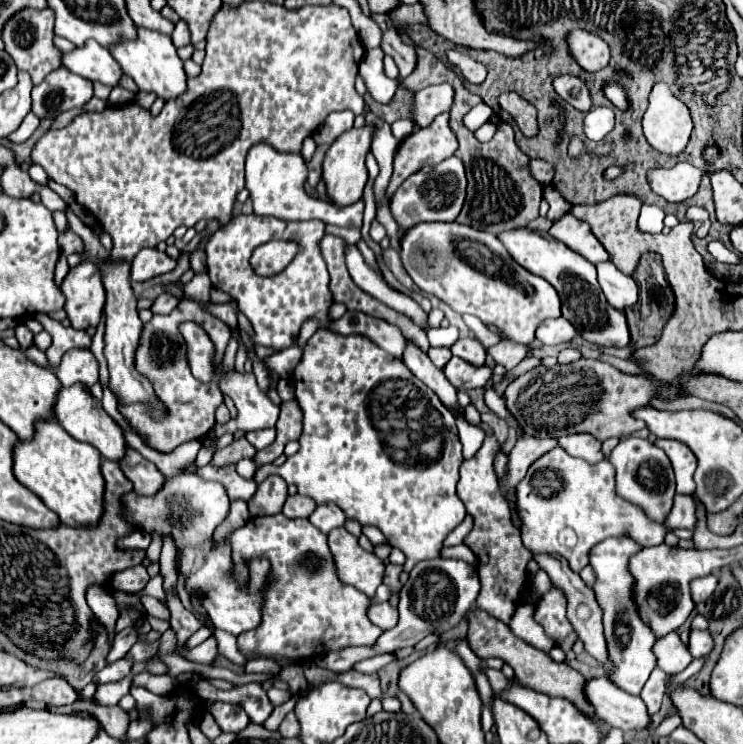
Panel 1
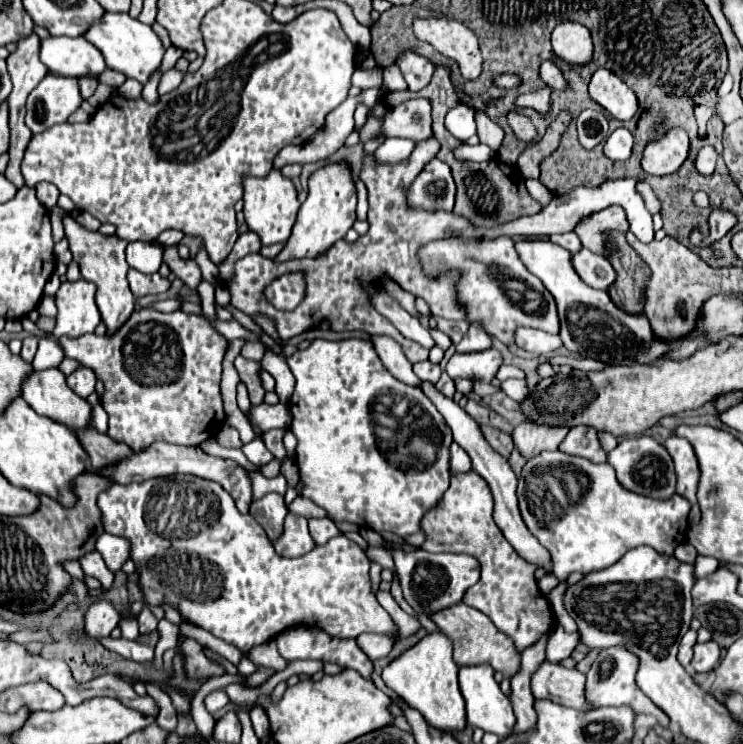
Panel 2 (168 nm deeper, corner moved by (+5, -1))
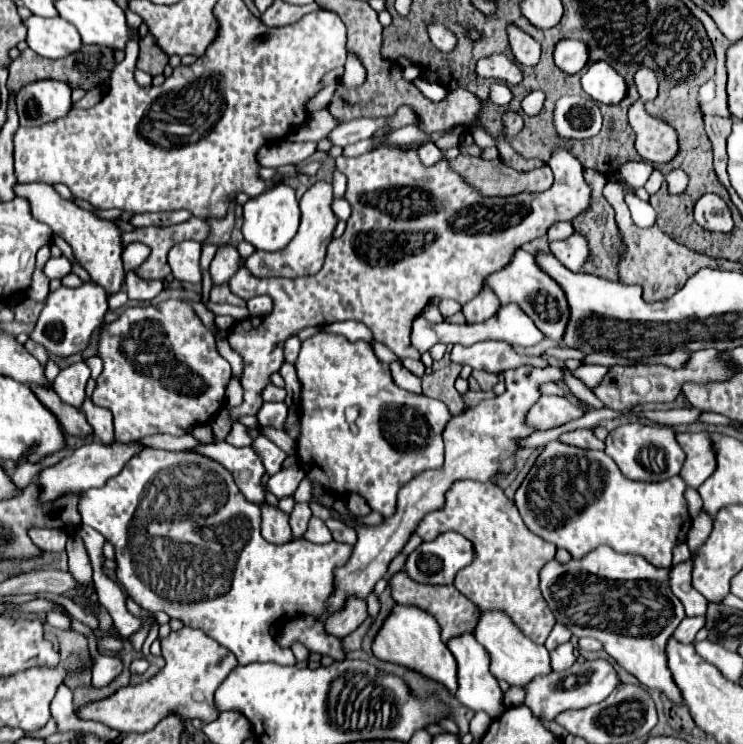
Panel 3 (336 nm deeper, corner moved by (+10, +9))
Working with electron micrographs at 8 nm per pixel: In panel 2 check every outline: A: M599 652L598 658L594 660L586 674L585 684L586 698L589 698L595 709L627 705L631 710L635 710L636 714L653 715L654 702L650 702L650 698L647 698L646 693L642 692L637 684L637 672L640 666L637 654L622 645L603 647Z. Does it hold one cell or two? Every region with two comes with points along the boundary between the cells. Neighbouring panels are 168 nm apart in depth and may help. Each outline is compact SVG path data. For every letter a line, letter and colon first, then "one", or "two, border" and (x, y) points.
A: one

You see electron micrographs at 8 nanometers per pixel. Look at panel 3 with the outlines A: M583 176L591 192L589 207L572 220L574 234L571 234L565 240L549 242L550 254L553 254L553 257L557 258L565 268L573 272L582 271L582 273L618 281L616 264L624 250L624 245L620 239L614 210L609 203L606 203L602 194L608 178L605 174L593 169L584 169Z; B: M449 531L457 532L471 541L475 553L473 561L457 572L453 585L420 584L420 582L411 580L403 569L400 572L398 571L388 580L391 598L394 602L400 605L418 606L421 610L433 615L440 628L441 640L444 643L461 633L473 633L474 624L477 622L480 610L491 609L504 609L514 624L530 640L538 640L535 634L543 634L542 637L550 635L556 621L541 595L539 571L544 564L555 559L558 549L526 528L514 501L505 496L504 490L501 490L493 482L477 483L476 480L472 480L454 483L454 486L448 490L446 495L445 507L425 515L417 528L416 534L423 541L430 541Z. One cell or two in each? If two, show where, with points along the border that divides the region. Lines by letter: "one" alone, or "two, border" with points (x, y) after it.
A: two, border (574, 232), (577, 231), (585, 238), (588, 248), (586, 260), (582, 264), (582, 270)
B: two, border (454, 584), (463, 595), (480, 609)

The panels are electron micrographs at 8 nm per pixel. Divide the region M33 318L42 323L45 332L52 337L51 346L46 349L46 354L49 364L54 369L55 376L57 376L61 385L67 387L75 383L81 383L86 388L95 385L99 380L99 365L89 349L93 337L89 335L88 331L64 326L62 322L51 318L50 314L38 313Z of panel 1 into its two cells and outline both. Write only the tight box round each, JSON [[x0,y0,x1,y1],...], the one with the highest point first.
[[33,313,93,368],[54,349,99,388]]

